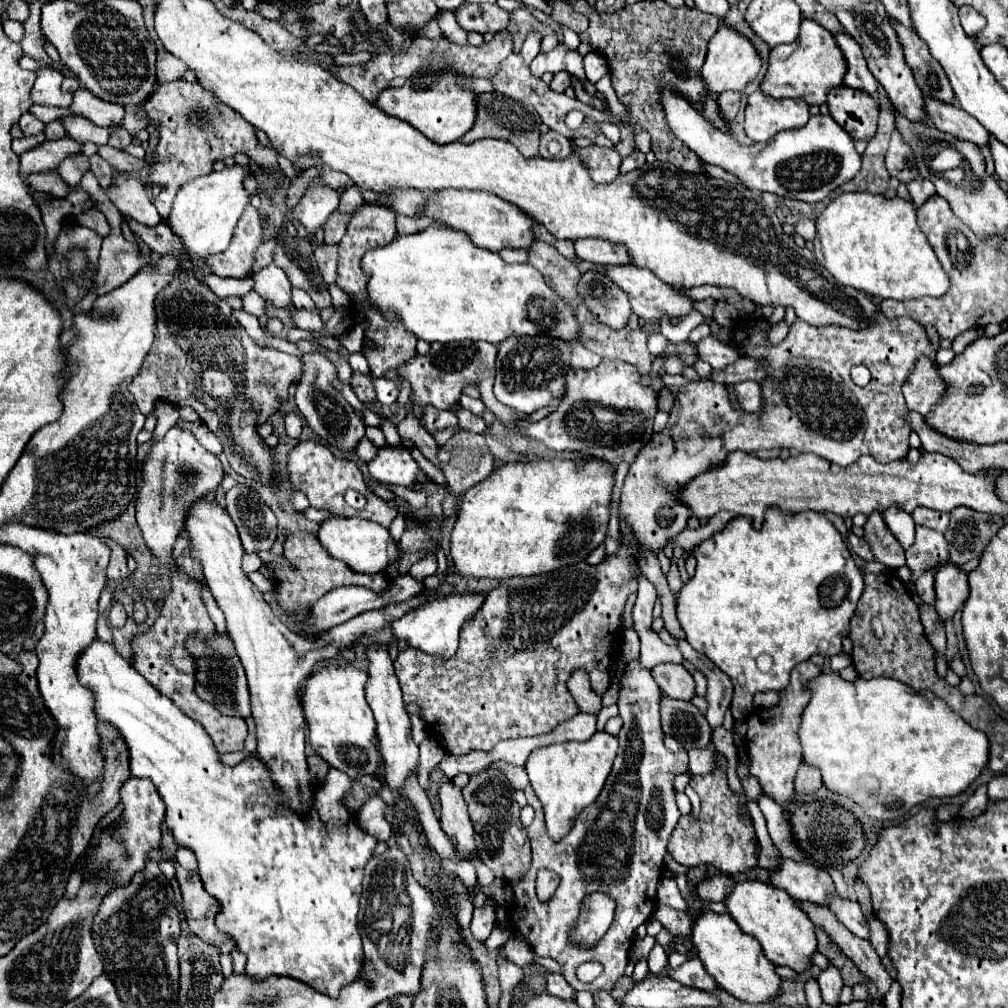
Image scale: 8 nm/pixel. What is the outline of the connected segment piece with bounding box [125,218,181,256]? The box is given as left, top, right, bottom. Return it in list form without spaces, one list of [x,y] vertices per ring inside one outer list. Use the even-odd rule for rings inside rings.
[[[125,218],[125,222],[127,222],[127,226],[131,228],[131,232],[137,236],[137,238],[141,238],[143,240],[143,244],[145,246],[149,246],[155,254],[177,254],[181,248],[179,248],[179,242],[177,242],[177,238],[173,236],[173,232],[169,230],[169,226],[165,224],[165,222],[161,222],[159,226],[155,226],[155,228],[147,228],[147,226],[143,226],[143,224],[139,224],[137,220],[133,220],[133,218]]]

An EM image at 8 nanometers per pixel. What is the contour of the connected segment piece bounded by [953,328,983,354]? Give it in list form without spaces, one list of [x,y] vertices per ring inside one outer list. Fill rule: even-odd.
[[[973,328],[973,330],[967,330],[963,334],[959,334],[955,340],[953,340],[953,352],[955,354],[961,354],[973,340],[981,338],[983,336],[983,330],[981,328]]]

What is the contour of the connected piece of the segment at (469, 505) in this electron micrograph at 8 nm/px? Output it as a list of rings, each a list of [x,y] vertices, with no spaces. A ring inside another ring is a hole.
[[[529,460],[511,462],[493,470],[489,478],[467,490],[451,532],[451,562],[459,576],[507,580],[515,576],[539,576],[563,568],[565,564],[583,562],[603,540],[609,522],[609,504],[615,468],[611,464],[569,462],[569,460]]]

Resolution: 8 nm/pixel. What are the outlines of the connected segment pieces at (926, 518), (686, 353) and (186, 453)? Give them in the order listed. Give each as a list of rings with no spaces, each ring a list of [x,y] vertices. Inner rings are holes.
[[[917,508],[917,510],[913,510],[911,516],[917,526],[925,526],[925,528],[931,528],[937,532],[943,532],[949,524],[949,514],[933,510],[933,508]]]
[[[679,342],[679,344],[669,344],[669,348],[666,348],[664,358],[670,355],[679,356],[686,366],[693,366],[698,359],[695,346],[691,342]]]
[[[171,428],[161,442],[153,444],[143,466],[143,486],[137,500],[137,524],[143,532],[147,548],[161,566],[185,574],[185,570],[179,568],[173,560],[175,538],[179,536],[179,532],[183,532],[183,522],[189,506],[195,500],[203,498],[211,488],[217,488],[221,484],[221,478],[223,468],[219,458],[207,452],[193,434]]]

